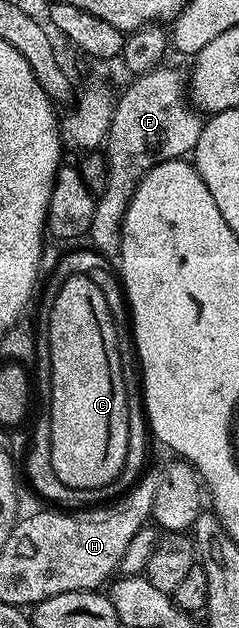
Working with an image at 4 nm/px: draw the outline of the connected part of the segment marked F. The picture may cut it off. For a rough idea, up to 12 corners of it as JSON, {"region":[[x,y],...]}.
{"region":[[161,66],[119,93],[87,239],[120,251],[140,178],[195,153],[201,113]]}

